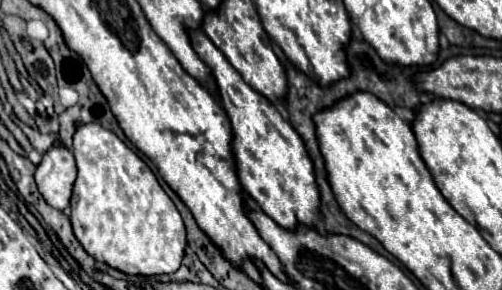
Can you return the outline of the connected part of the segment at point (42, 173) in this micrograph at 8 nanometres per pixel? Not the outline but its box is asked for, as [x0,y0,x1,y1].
[36,146,76,210]

